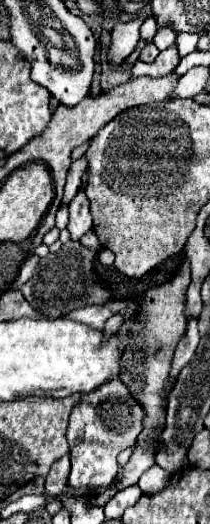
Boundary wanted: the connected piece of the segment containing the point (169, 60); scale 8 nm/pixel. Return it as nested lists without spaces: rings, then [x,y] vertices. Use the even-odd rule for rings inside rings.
[[[163,50],[155,62],[151,64],[145,64],[145,62],[137,62],[133,68],[131,68],[131,78],[139,78],[139,76],[163,76],[163,74],[169,74],[175,66],[179,64],[179,56],[177,56],[177,50]]]

